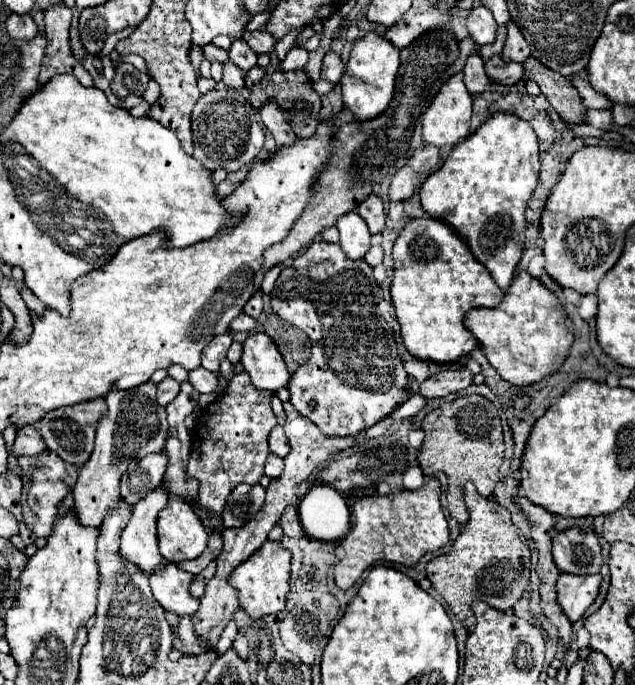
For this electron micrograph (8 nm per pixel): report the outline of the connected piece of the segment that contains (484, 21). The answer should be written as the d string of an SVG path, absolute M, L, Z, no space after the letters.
M477 6L469 10L467 16L467 30L471 40L475 40L475 44L491 44L495 40L495 32L497 32L497 22L493 20L491 10L487 10L485 6Z

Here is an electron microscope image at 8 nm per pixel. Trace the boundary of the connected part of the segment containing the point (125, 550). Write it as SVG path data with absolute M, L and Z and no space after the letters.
M163 484L159 490L153 490L151 494L147 494L147 498L133 506L131 520L121 536L121 556L137 564L147 574L163 562L163 556L157 548L155 524L159 510L163 510L167 502L169 492Z

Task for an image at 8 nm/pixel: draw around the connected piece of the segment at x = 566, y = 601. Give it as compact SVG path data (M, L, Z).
M563 572L557 578L557 602L571 622L577 622L593 604L599 592L601 574L573 576Z

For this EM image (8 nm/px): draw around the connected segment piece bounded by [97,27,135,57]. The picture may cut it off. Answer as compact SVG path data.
M134 27L125 28L125 30L108 36L104 42L103 48L97 54L97 57L100 57L101 55L109 55L110 52L115 49L117 42L127 38L127 36L129 36L134 29Z

